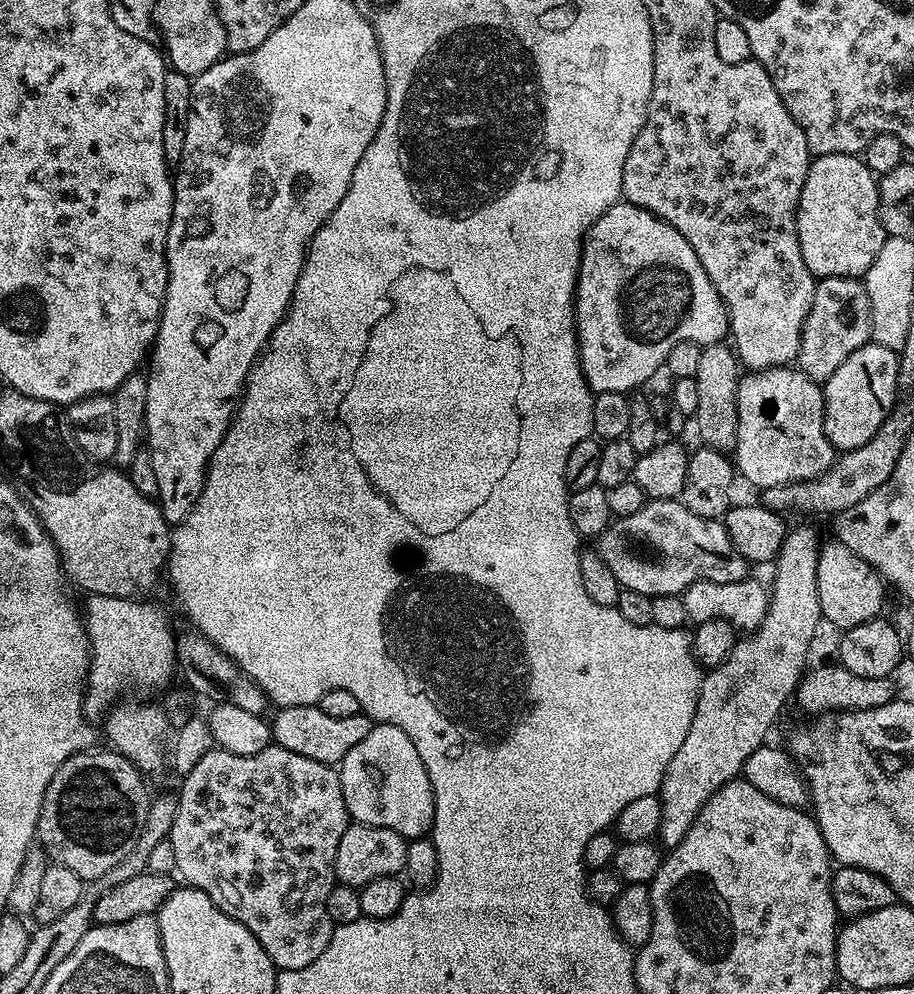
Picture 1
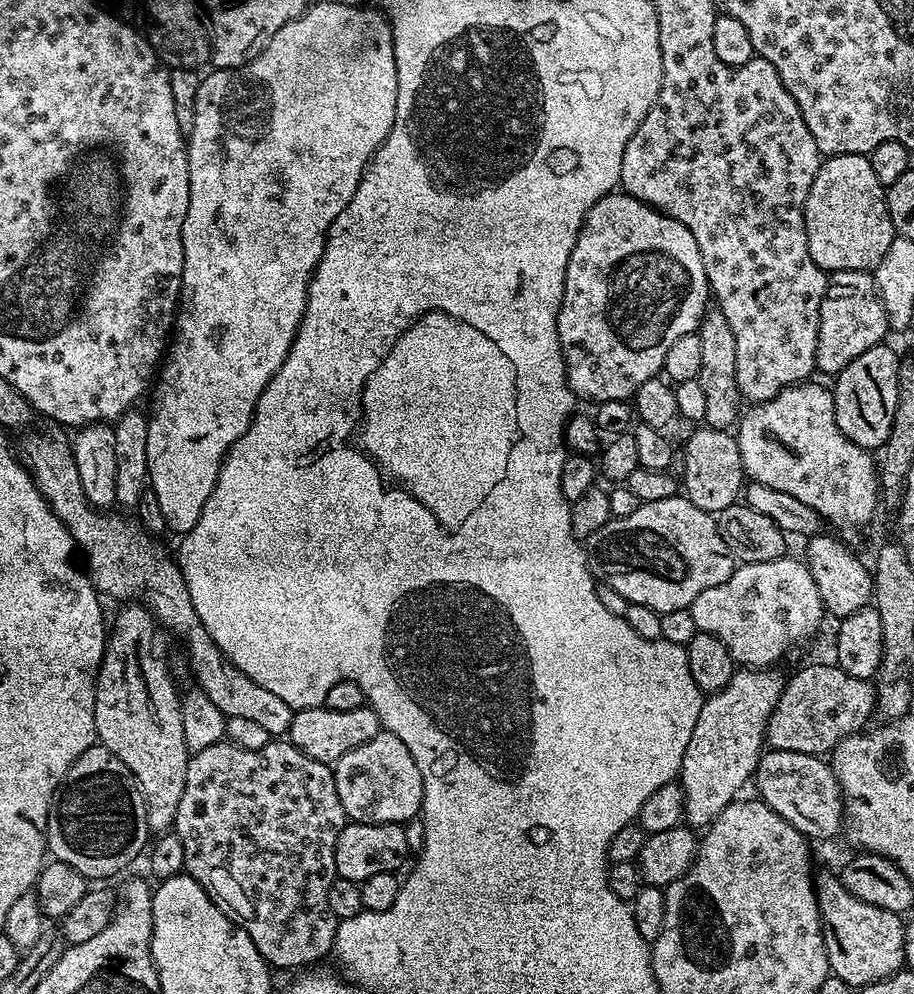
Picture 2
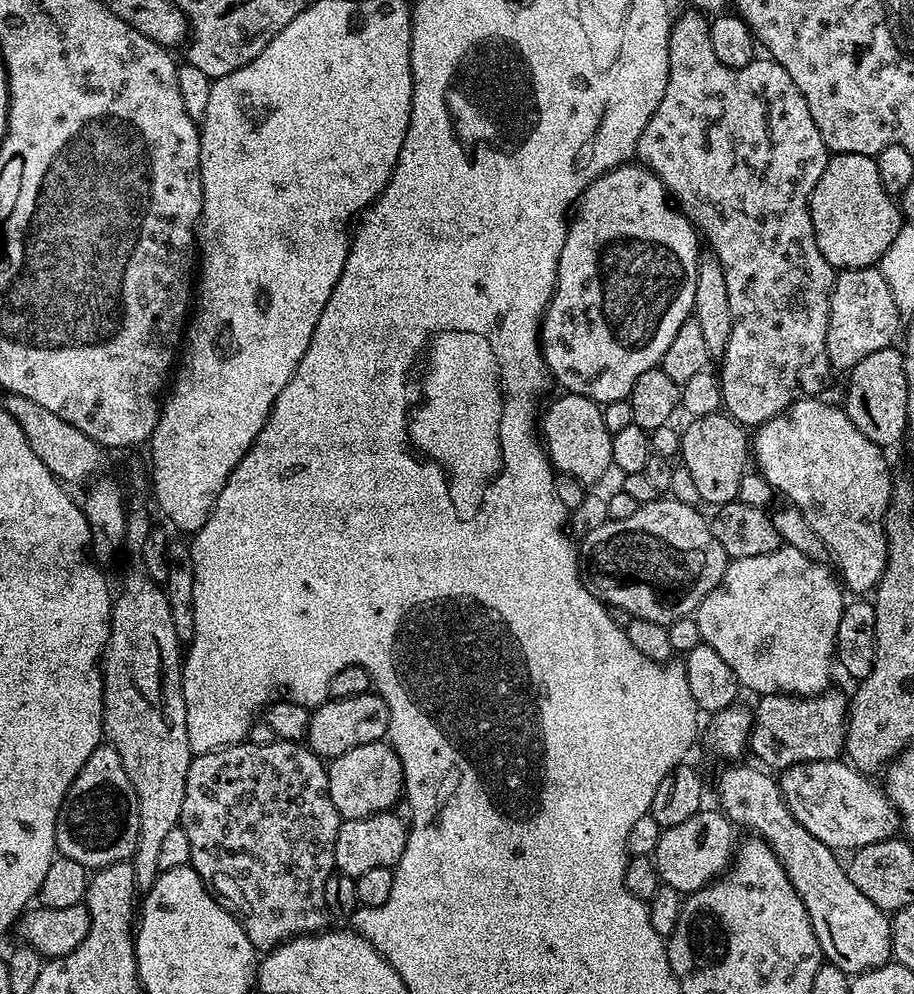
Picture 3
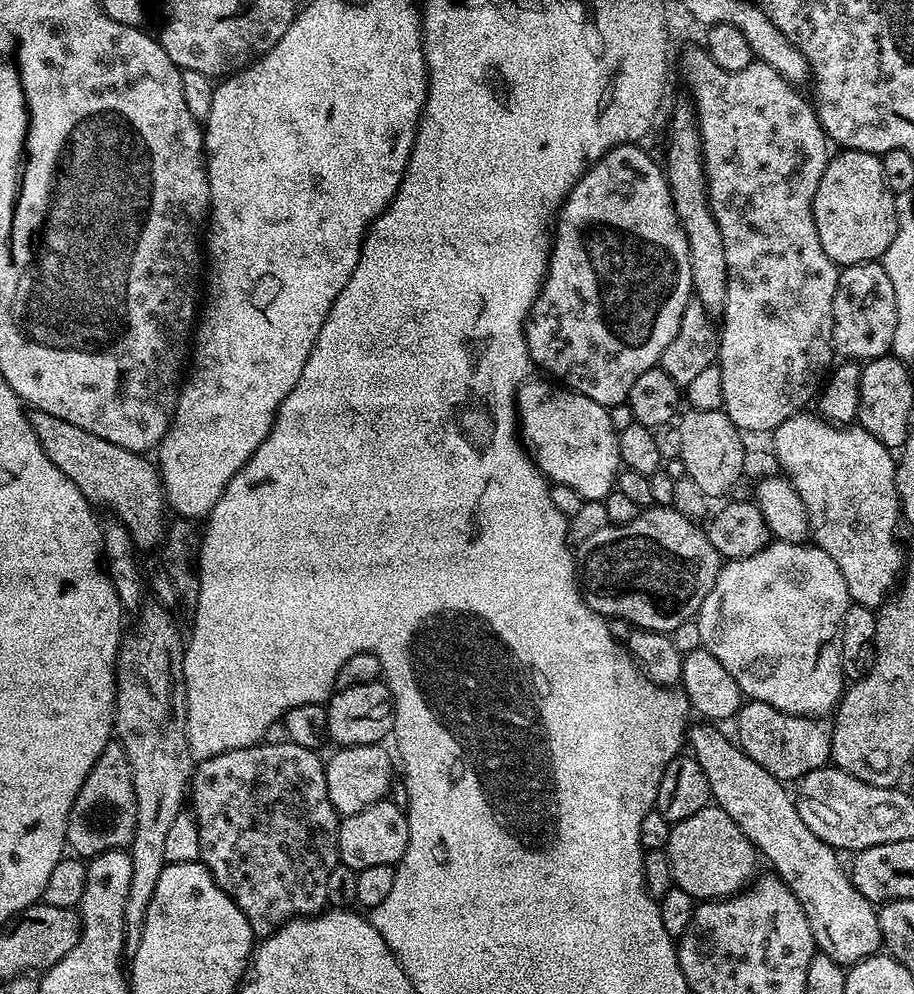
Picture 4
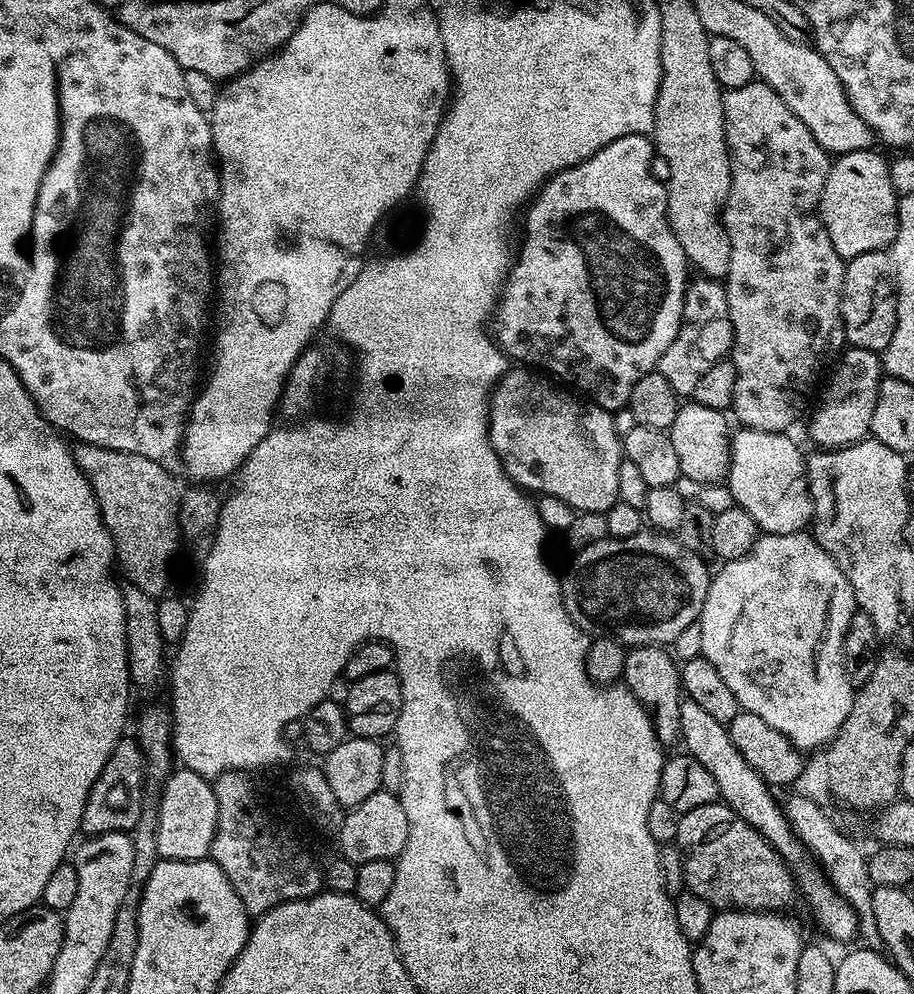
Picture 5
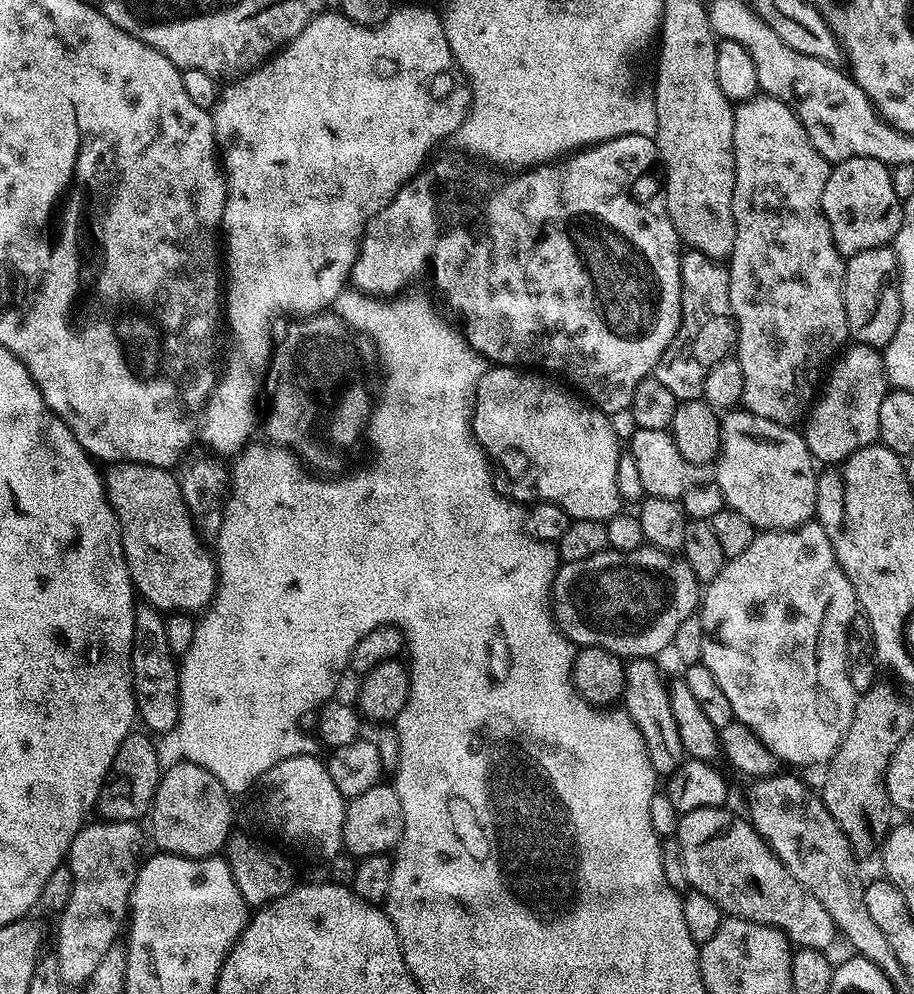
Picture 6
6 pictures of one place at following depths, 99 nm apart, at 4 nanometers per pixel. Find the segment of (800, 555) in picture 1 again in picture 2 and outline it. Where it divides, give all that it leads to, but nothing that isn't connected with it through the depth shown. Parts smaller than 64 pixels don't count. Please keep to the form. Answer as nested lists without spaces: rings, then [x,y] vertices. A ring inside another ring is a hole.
[[[745,668],[732,673],[730,682],[722,686],[722,690],[711,693],[705,699],[702,710],[698,714],[698,722],[694,726],[694,734],[690,734],[690,743],[686,745],[686,754],[682,754],[682,766],[678,783],[684,791],[684,820],[693,829],[704,830],[713,824],[726,810],[726,806],[741,795],[744,783],[751,781],[756,774],[756,767],[766,748],[768,719],[784,689],[782,676],[776,670],[763,668]]]

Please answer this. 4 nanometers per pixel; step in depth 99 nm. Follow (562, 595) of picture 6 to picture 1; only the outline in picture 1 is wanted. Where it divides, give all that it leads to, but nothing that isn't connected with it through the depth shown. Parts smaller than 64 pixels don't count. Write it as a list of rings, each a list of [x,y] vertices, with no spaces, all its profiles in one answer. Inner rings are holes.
[[[648,500],[638,510],[638,514],[630,514],[611,521],[598,537],[598,553],[606,566],[613,571],[614,578],[621,589],[638,590],[638,594],[647,596],[680,596],[696,580],[710,582],[738,582],[750,576],[750,565],[730,542],[723,523],[719,519],[708,519],[695,516],[681,503],[674,500]]]

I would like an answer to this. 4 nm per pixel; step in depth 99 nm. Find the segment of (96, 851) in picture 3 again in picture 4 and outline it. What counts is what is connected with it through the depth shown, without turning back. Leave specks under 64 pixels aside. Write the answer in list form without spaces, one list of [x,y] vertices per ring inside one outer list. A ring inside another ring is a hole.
[[[109,742],[106,750],[94,762],[90,774],[86,774],[86,782],[82,782],[82,790],[78,790],[78,798],[74,798],[74,806],[68,819],[68,843],[77,857],[91,858],[103,852],[124,850],[131,845],[136,825],[136,795],[134,794],[134,778],[130,770],[130,758],[126,758],[126,750],[118,742]]]

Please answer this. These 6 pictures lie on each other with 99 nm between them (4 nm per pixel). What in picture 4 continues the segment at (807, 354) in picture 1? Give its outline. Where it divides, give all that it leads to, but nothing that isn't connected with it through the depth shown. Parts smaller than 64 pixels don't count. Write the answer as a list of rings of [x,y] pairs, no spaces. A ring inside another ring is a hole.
[[[883,263],[850,264],[841,271],[834,294],[834,334],[832,347],[841,357],[857,362],[877,360],[892,351],[894,326],[898,326],[898,306],[894,285]]]

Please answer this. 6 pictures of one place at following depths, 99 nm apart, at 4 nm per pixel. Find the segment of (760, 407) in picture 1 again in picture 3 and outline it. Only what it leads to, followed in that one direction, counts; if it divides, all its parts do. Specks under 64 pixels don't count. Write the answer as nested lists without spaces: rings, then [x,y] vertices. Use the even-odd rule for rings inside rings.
[[[824,398],[799,400],[790,405],[782,414],[770,418],[755,429],[754,462],[761,476],[777,493],[785,496],[789,505],[800,509],[810,522],[810,530],[822,538],[825,549],[836,559],[840,567],[839,579],[843,587],[852,594],[868,594],[876,587],[886,570],[888,557],[887,538],[883,532],[883,515],[891,500],[893,474],[888,473],[885,449],[870,442],[854,422],[850,422],[843,407],[827,404]]]

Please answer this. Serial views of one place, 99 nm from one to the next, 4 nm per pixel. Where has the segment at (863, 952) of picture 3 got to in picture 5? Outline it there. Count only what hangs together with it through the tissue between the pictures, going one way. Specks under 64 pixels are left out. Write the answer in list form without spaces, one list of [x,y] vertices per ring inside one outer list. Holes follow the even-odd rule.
[[[684,698],[680,702],[680,740],[684,744],[683,751],[702,762],[702,766],[710,770],[714,782],[718,782],[719,799],[733,808],[746,823],[754,826],[754,830],[758,830],[758,834],[762,834],[762,838],[770,842],[770,846],[784,859],[785,864],[794,866],[794,879],[799,895],[816,915],[817,926],[832,940],[857,939],[856,912],[841,896],[836,895],[834,886],[815,859],[804,860],[804,843],[792,829],[781,801],[772,797],[773,789],[760,777],[758,770],[754,770],[754,766],[750,766],[750,762],[746,762],[742,754],[738,754],[738,746],[734,746],[727,727],[717,722],[711,714],[706,714],[706,710],[698,706],[698,702]]]

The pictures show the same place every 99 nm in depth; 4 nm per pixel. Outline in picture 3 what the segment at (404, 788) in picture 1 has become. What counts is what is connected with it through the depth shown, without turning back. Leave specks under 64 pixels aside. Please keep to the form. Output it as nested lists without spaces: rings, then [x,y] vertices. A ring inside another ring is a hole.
[[[388,742],[354,746],[354,750],[346,750],[346,754],[331,761],[327,770],[328,793],[344,820],[395,809],[404,792],[402,762]]]

